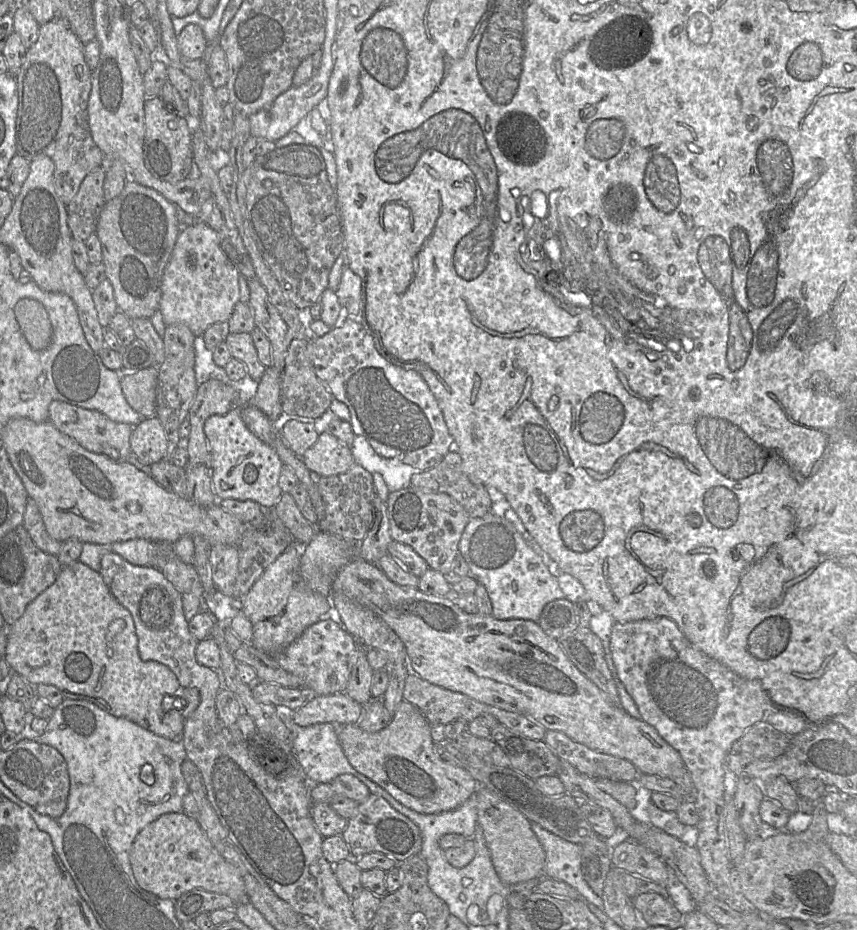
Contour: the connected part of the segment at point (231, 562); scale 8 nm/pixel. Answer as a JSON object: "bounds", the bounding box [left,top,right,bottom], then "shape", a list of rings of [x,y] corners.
{"bounds":[210,544,238,597],"shape":[[[215,544],[210,550],[211,573],[216,590],[233,597],[238,574],[238,547]]]}

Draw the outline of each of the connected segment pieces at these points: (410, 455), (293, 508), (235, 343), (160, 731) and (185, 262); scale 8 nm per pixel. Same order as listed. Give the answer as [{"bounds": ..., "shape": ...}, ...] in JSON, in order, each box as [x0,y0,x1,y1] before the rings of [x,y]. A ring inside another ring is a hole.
[{"bounds":[307,317,455,471],"shape":[[[348,317],[341,327],[332,327],[321,337],[310,338],[307,349],[317,377],[335,399],[347,405],[355,436],[364,437],[379,456],[395,458],[417,471],[425,471],[438,465],[449,451],[455,451],[442,411],[422,376],[415,370],[401,368],[386,360],[376,349],[374,338],[354,317]]]},{"bounds":[273,492,317,544],"shape":[[[283,492],[273,507],[277,516],[290,530],[296,542],[308,544],[317,531],[317,525],[310,523],[301,513],[290,493]]]},{"bounds":[224,332,267,382],"shape":[[[246,332],[228,333],[224,342],[227,344],[231,356],[243,362],[248,374],[258,382],[267,367],[262,365],[258,359],[251,334]]]},{"bounds":[6,561,186,739],"shape":[[[80,561],[63,566],[56,581],[8,628],[6,660],[13,673],[34,686],[54,685],[65,699],[86,700],[159,736],[183,739],[186,718],[174,707],[173,696],[181,687],[176,675],[160,662],[140,658],[131,613],[112,595],[101,574]],[[170,695],[172,711],[162,712],[162,701]]]},{"bounds":[159,221,240,337],"shape":[[[203,221],[184,225],[161,283],[159,310],[166,325],[184,324],[196,337],[215,323],[227,323],[240,301],[240,272],[220,246],[216,231]]]}]

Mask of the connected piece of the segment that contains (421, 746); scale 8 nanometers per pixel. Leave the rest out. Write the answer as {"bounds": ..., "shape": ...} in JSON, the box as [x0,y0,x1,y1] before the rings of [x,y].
{"bounds":[336,700,477,814],"shape":[[[403,700],[396,708],[391,722],[382,730],[370,733],[357,724],[336,725],[338,739],[352,766],[385,789],[407,808],[423,814],[451,811],[465,803],[477,790],[477,781],[463,768],[442,760],[434,750],[432,725],[413,704]]]}

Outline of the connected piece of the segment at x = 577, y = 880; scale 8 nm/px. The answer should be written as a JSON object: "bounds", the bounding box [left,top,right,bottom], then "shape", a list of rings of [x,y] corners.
{"bounds":[531,823,603,910],"shape":[[[531,823],[531,827],[545,851],[544,875],[568,883],[603,910],[603,899],[592,890],[581,872],[582,845],[564,840],[536,823]]]}

